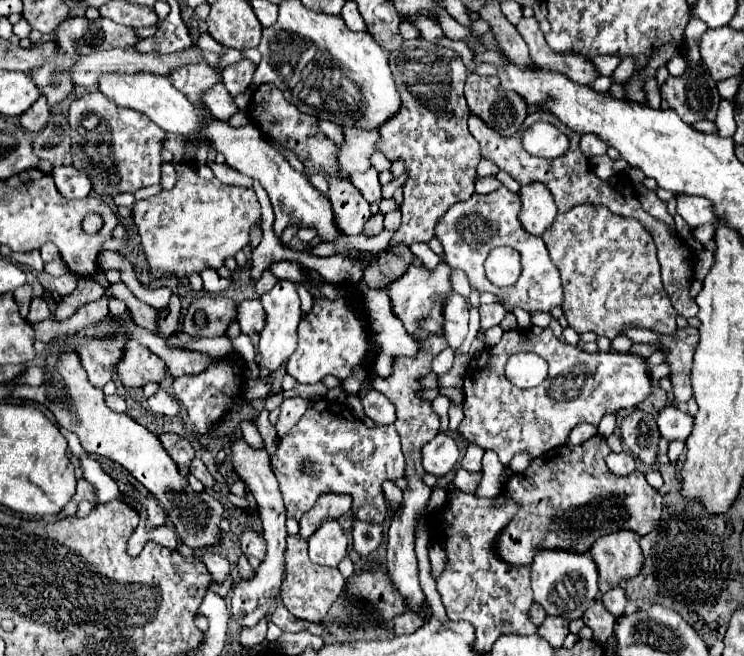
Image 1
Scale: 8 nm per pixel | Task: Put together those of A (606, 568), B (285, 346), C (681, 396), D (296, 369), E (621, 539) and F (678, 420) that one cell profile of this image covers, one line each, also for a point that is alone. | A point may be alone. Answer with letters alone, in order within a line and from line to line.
A E
B
C
D
F

